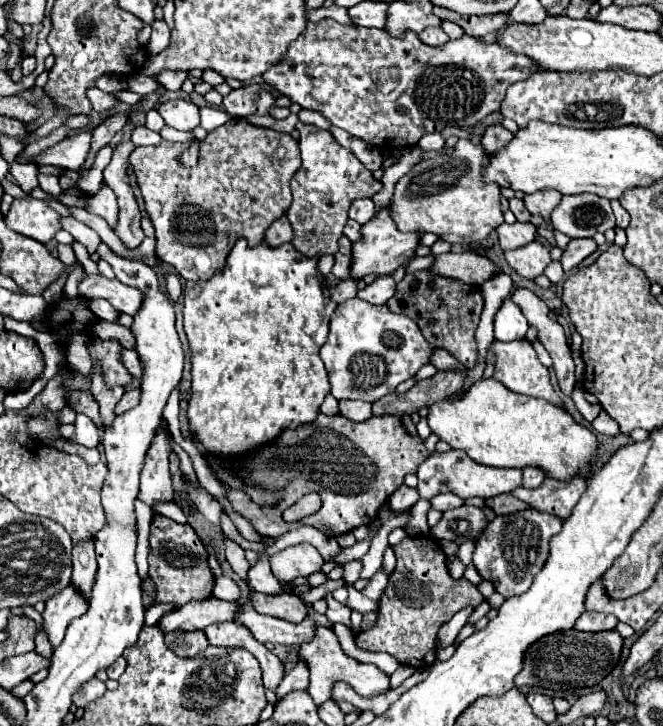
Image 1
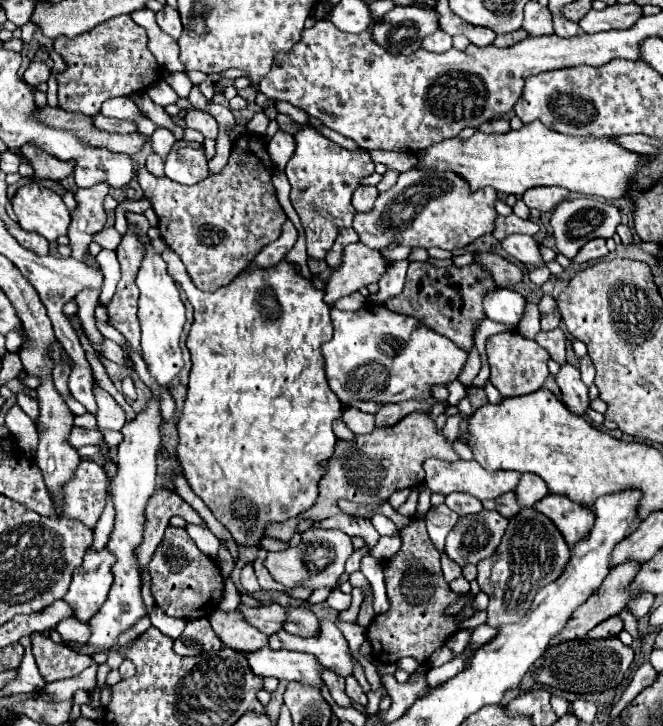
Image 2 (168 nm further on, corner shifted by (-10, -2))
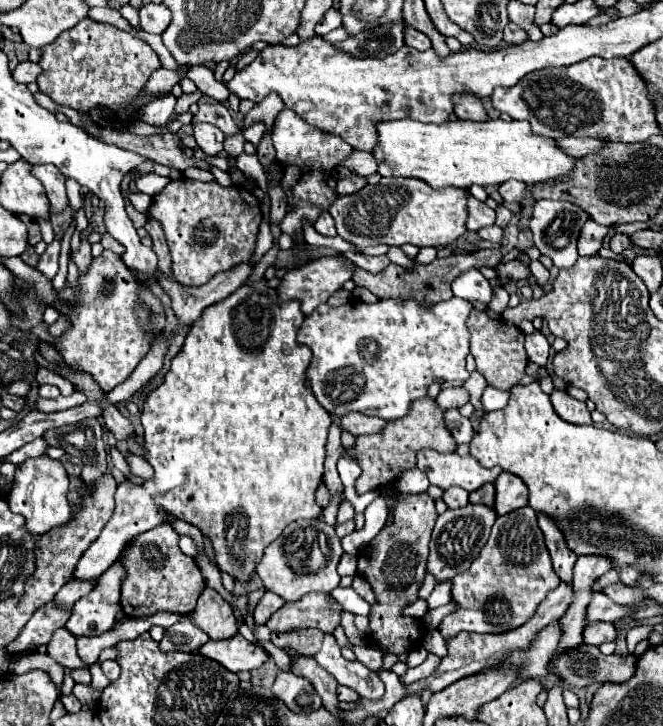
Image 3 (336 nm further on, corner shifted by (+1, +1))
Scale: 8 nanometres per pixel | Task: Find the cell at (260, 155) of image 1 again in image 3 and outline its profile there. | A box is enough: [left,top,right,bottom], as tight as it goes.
[151,179,263,285]

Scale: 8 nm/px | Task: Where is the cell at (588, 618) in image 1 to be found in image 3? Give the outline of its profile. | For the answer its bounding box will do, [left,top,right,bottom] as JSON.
[583,623,615,645]

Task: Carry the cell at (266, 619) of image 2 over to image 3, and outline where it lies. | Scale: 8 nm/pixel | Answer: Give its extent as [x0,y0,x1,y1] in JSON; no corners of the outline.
[267,593,343,633]

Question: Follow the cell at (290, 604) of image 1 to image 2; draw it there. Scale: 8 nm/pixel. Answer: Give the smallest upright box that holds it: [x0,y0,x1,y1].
[284,606,318,636]

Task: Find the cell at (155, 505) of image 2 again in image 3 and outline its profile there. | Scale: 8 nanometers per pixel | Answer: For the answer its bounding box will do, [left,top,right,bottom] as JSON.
[65,561,125,637]

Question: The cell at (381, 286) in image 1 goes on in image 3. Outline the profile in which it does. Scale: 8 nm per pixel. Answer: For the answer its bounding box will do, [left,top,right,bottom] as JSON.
[345,251,391,273]

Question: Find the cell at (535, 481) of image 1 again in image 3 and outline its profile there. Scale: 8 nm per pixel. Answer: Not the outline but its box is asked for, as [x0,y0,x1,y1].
[495,473,527,515]

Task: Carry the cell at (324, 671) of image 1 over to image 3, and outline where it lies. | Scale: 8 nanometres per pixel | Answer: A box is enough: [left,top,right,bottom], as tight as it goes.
[197,633,267,673]

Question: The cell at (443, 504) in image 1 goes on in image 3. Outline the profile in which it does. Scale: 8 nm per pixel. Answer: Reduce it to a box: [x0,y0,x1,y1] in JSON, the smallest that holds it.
[443,487,469,509]

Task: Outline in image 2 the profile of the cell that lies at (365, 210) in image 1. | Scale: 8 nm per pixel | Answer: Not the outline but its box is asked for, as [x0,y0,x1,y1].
[352,186,378,212]

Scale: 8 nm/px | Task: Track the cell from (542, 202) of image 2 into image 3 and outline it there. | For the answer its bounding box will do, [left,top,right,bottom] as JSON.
[499,181,527,203]

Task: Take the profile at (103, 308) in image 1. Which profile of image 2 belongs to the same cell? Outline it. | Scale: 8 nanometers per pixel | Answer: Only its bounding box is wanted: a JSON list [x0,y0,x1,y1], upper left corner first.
[96,250,120,306]

